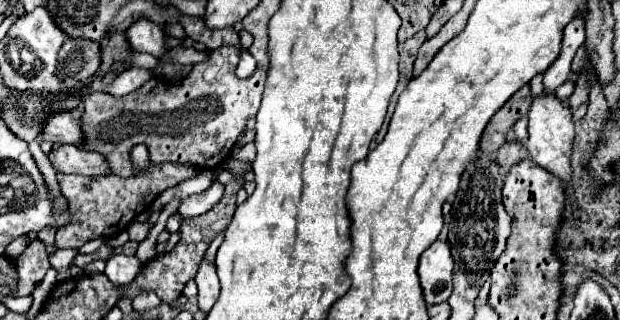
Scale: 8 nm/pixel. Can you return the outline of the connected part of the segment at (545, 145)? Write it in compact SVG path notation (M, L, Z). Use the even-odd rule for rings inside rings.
M540 95L540 97L534 97L528 117L530 117L530 123L528 123L530 139L526 143L526 149L528 149L530 159L534 159L534 163L538 163L542 169L550 171L562 183L568 183L572 177L570 157L572 157L572 143L576 135L570 107L566 103L560 103L560 99L556 99L554 95L548 95L548 97Z

